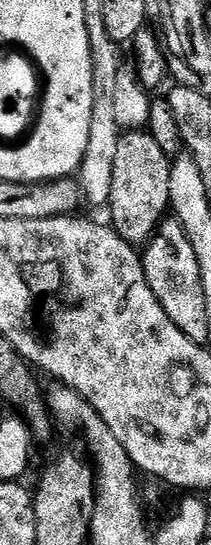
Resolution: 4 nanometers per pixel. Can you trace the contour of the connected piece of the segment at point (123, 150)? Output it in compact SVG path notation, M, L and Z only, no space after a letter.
M147 130L124 131L118 141L114 156L114 181L110 184L107 214L112 214L112 230L133 245L147 244L156 231L156 226L169 214L170 169L172 159L162 153L158 141Z

